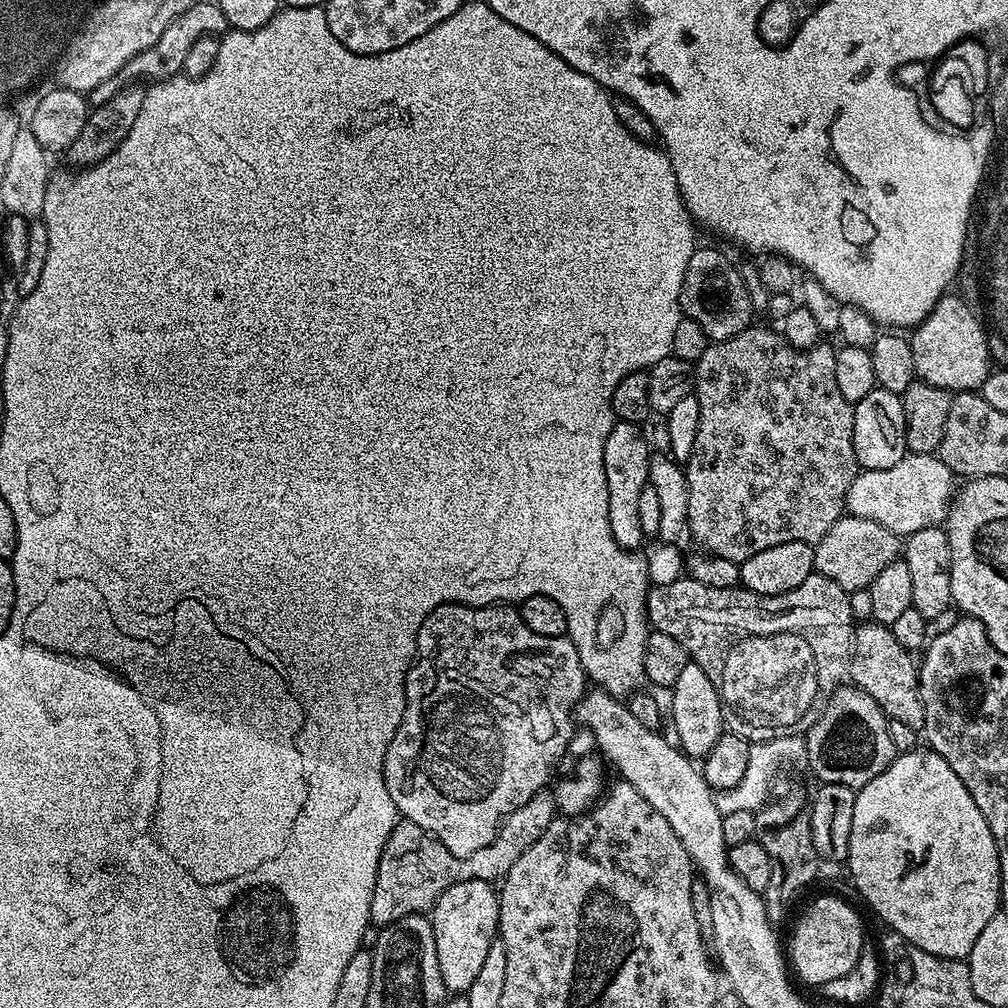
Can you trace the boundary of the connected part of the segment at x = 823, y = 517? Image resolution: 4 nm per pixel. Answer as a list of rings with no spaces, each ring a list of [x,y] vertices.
[[[753,326],[742,330],[738,334],[734,334],[734,338],[726,338],[725,340],[717,340],[709,343],[708,349],[702,354],[700,360],[695,361],[694,364],[694,394],[698,398],[698,406],[700,407],[700,417],[698,418],[698,438],[694,438],[694,450],[690,454],[690,458],[683,465],[684,473],[686,474],[686,482],[690,490],[690,510],[688,511],[688,532],[697,540],[699,547],[707,552],[710,556],[717,556],[718,558],[726,558],[733,560],[735,564],[741,564],[746,558],[750,558],[754,554],[758,554],[762,550],[766,550],[769,546],[778,546],[782,542],[806,542],[810,545],[816,545],[826,533],[832,529],[834,522],[839,516],[845,515],[846,501],[848,499],[848,491],[854,482],[858,465],[856,463],[856,455],[854,454],[854,414],[852,409],[854,405],[846,402],[846,398],[842,398],[841,392],[838,391],[838,378],[834,378],[834,362],[836,361],[836,348],[830,346],[827,348],[827,343],[821,342],[812,348],[806,350],[798,350],[794,346],[790,346],[784,341],[783,335],[779,331],[776,332],[772,328],[759,328]]]

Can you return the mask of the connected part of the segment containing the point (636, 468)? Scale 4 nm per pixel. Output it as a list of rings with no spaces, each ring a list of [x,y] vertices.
[[[630,422],[613,423],[610,438],[606,438],[604,465],[606,466],[606,494],[610,502],[610,534],[618,546],[629,550],[639,549],[646,540],[642,521],[638,514],[638,501],[642,490],[648,487],[648,471],[652,456],[648,452],[648,440],[643,436],[641,425]]]

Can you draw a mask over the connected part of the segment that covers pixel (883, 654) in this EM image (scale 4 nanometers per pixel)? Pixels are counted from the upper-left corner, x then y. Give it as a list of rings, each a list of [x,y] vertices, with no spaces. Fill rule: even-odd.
[[[867,623],[861,628],[859,625],[854,632],[851,683],[866,694],[870,694],[870,698],[874,698],[874,702],[880,704],[880,709],[884,711],[889,721],[897,720],[905,726],[923,729],[924,707],[920,701],[917,661],[906,649],[898,646],[889,625]]]

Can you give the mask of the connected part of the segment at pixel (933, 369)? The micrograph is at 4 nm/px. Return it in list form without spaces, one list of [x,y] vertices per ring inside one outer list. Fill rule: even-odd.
[[[944,300],[939,304],[936,312],[930,314],[917,324],[910,336],[914,350],[914,366],[917,377],[925,380],[930,386],[938,386],[942,390],[951,392],[975,392],[986,382],[984,377],[984,336],[980,336],[980,328],[976,328],[976,320],[968,316],[968,308],[964,304],[956,304],[956,300]]]

